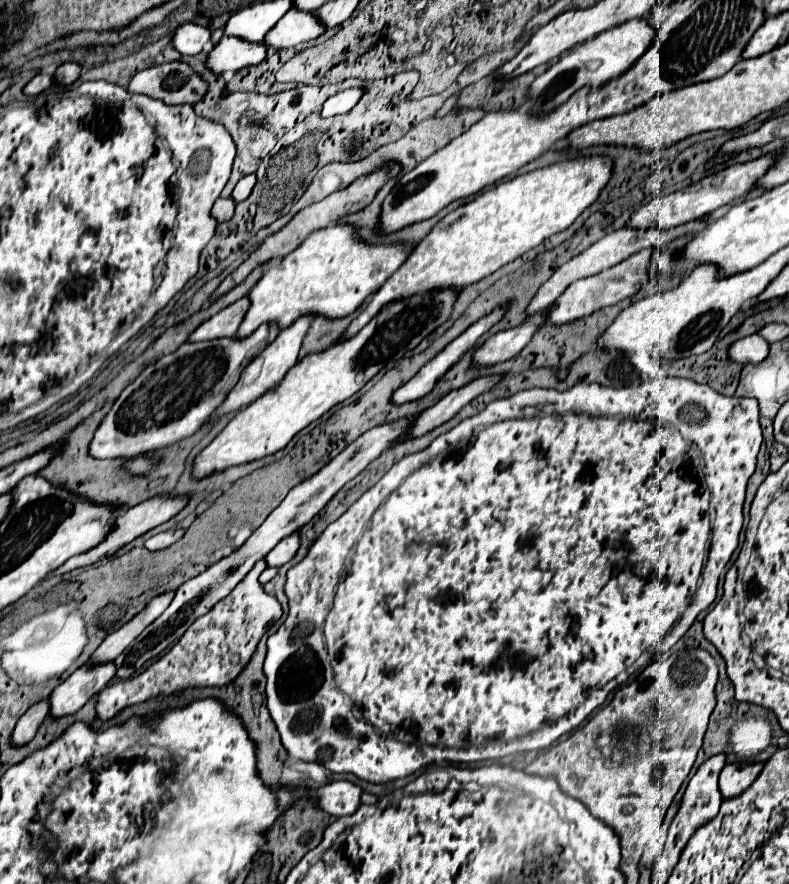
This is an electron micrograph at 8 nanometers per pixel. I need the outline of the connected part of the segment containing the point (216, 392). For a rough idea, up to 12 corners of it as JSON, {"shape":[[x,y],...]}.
{"shape":[[275,340],[185,342],[113,402],[89,456],[193,436]]}

